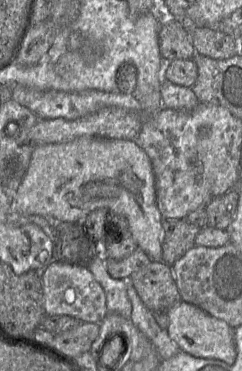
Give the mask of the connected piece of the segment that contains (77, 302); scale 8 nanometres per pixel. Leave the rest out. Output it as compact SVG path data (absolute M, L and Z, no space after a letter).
M53 261L41 271L43 308L47 316L67 315L81 323L100 323L107 315L106 296L92 272L84 265L69 265Z

